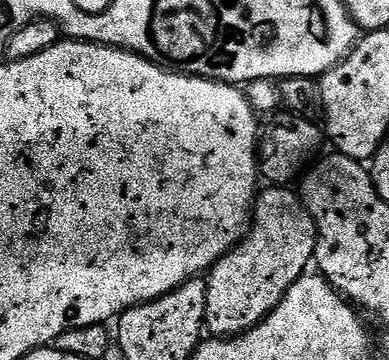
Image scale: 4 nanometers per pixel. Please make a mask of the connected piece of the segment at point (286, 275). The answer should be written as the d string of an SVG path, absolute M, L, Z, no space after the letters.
M266 186L259 191L252 213L252 223L249 232L242 237L241 242L230 252L224 254L215 262L205 277L208 290L208 306L206 307L205 327L214 338L229 338L239 336L242 332L254 328L271 310L288 294L290 287L307 275L309 266L314 260L314 251L318 241L318 225L310 217L301 195L290 186Z

